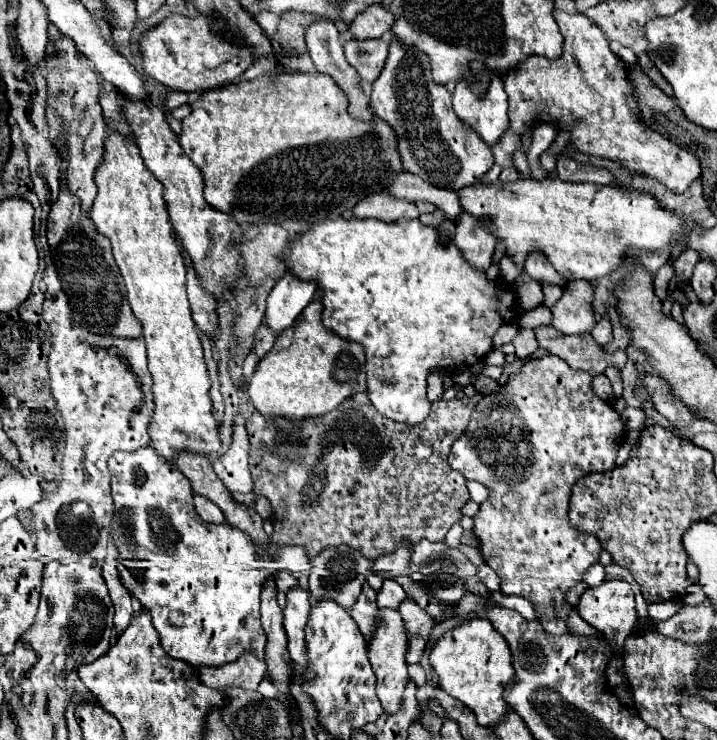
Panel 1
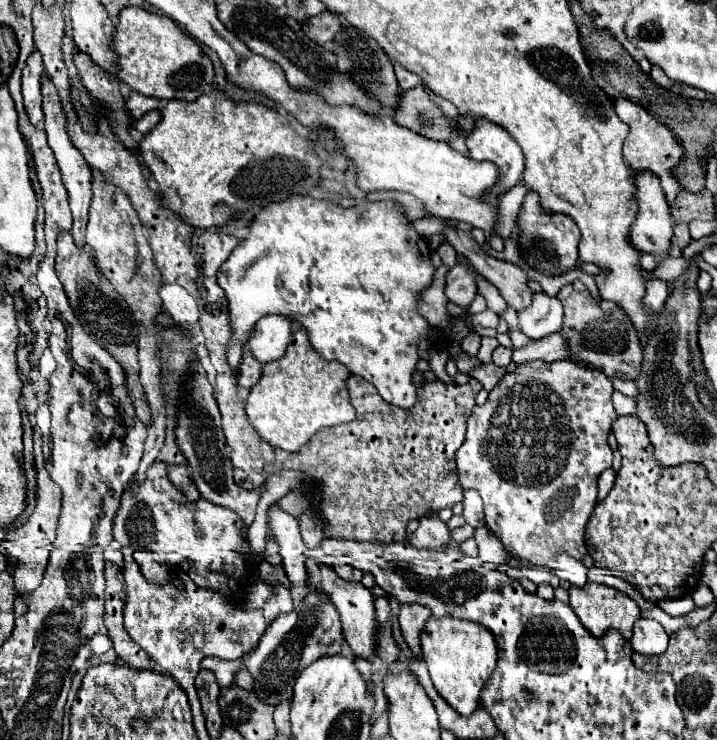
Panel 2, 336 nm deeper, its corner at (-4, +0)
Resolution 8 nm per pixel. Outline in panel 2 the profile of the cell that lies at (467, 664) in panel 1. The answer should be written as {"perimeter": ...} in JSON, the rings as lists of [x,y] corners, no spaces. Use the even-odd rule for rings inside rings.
{"perimeter":[[[428,617],[424,631],[420,633],[422,657],[428,663],[428,671],[436,691],[462,715],[472,715],[480,707],[478,697],[492,675],[498,659],[498,647],[494,635],[480,623],[452,617]]]}

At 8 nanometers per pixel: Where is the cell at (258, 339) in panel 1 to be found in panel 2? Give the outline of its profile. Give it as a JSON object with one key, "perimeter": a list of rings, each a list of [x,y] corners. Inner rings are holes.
{"perimeter":[[[244,355],[242,363],[240,363],[240,375],[238,375],[238,383],[240,387],[252,387],[258,383],[262,375],[262,365],[256,363],[256,359],[252,355]]]}

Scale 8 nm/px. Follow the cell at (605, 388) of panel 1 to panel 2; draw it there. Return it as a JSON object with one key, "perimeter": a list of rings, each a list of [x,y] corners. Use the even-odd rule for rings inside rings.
{"perimeter":[[[614,391],[612,394],[612,399],[614,399],[614,409],[618,415],[634,415],[636,411],[636,401],[632,397],[626,397],[618,391]]]}

